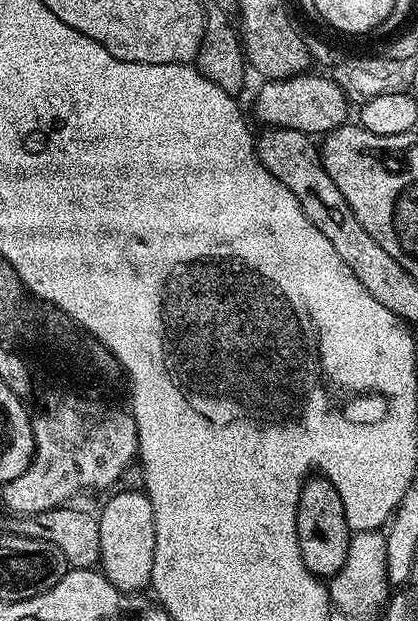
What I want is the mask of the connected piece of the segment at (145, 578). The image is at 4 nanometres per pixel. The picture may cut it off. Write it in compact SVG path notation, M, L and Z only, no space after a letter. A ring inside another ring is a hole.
M144 490L121 491L105 503L96 516L99 525L99 570L115 589L141 593L151 584L151 565L155 561L155 513Z

